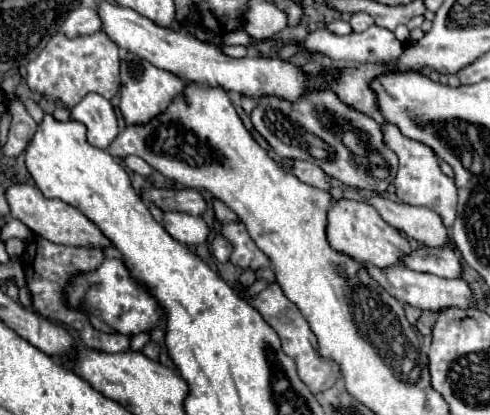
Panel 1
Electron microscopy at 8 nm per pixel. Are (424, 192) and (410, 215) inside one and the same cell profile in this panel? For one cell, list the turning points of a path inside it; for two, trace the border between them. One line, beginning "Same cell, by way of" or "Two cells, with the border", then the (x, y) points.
Two cells, with the border (395, 198), (395, 200), (411, 204), (411, 206), (420, 206), (435, 211), (435, 214), (442, 218), (443, 224), (450, 229)

